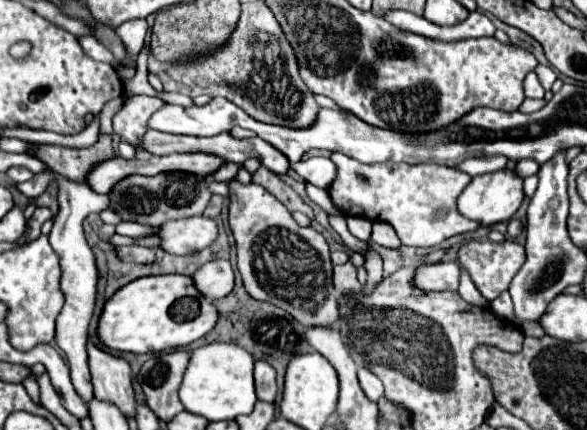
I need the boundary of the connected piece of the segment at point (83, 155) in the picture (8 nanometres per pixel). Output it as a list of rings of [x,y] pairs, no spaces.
[[[99,135],[99,141],[87,149],[71,149],[59,145],[33,145],[29,153],[41,159],[43,163],[47,163],[63,177],[73,181],[85,181],[91,167],[95,167],[105,159],[115,157],[111,141],[113,141],[111,135]]]

